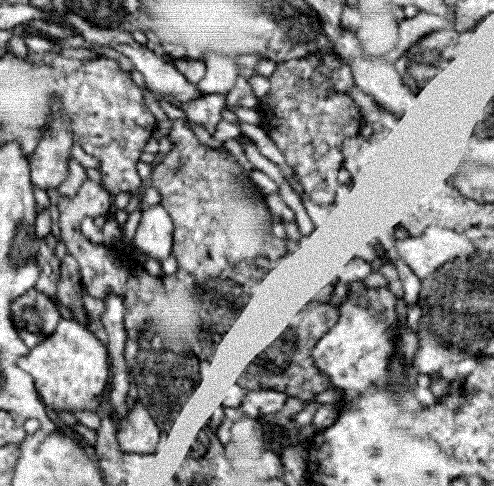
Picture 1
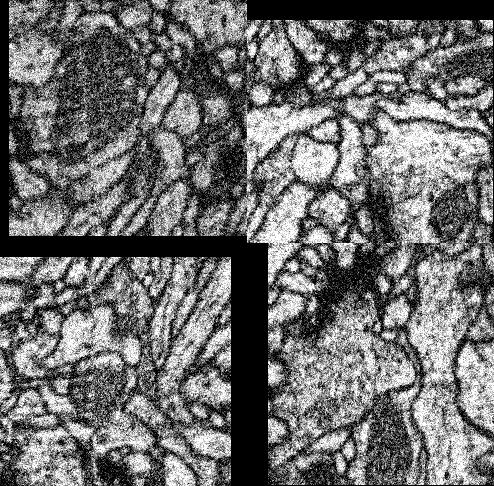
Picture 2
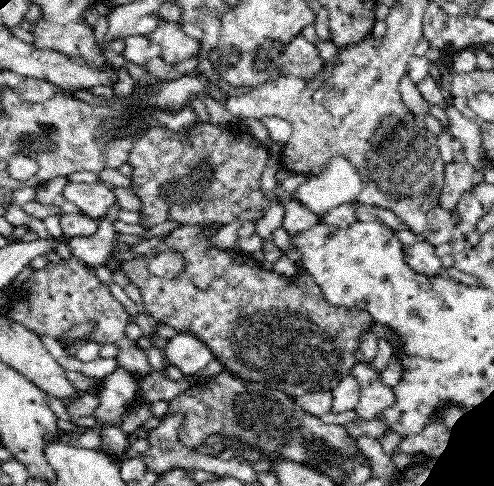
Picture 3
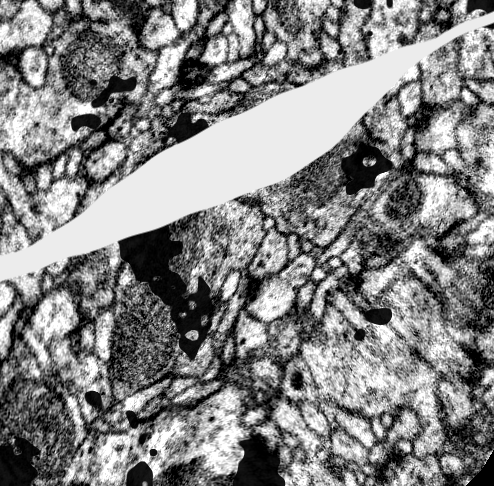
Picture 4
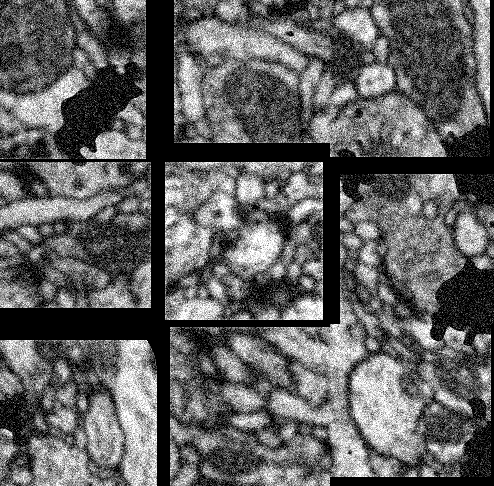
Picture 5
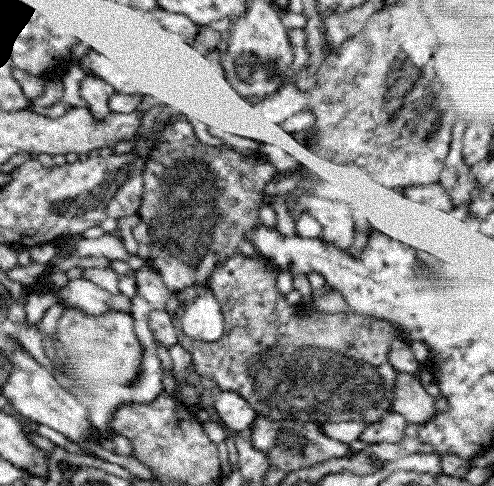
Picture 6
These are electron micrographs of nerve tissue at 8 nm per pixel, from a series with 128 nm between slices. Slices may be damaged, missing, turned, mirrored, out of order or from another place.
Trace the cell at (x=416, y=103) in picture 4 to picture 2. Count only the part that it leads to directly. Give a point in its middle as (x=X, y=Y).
(x=160, y=95)

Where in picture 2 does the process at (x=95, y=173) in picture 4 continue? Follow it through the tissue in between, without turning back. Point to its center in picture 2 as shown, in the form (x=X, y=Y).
(x=396, y=313)

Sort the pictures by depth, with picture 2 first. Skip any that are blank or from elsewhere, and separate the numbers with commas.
2, 5, 1, 3, 6, 4

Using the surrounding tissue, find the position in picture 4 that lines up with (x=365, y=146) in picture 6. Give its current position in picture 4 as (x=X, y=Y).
(x=342, y=314)

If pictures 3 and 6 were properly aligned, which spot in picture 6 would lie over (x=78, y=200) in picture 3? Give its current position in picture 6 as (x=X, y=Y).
(x=100, y=252)

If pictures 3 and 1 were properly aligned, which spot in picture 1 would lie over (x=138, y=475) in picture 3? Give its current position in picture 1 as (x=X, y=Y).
(x=35, y=281)

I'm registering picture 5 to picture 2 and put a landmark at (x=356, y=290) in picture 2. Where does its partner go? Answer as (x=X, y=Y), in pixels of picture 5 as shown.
(x=425, y=250)

